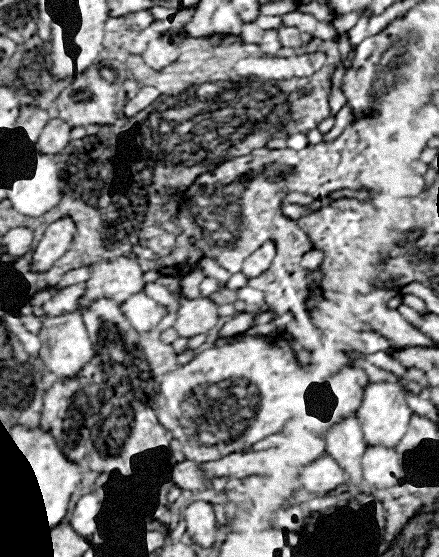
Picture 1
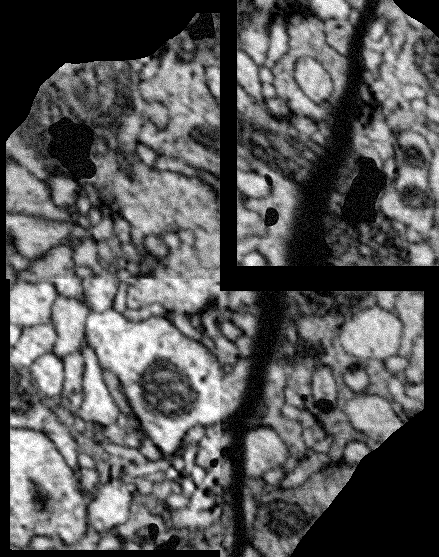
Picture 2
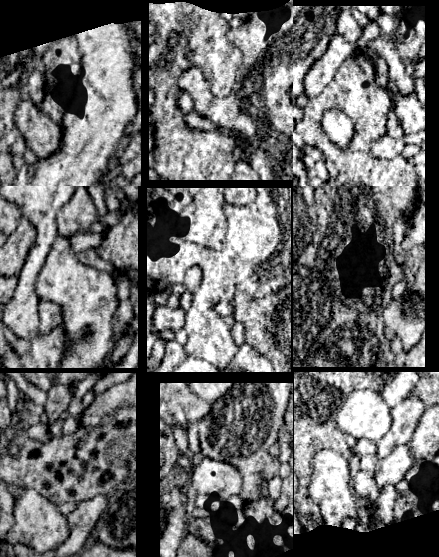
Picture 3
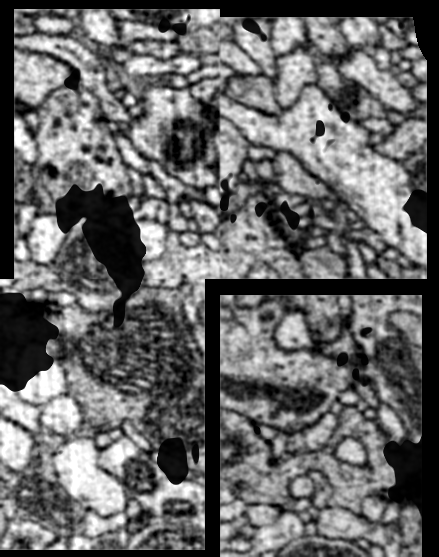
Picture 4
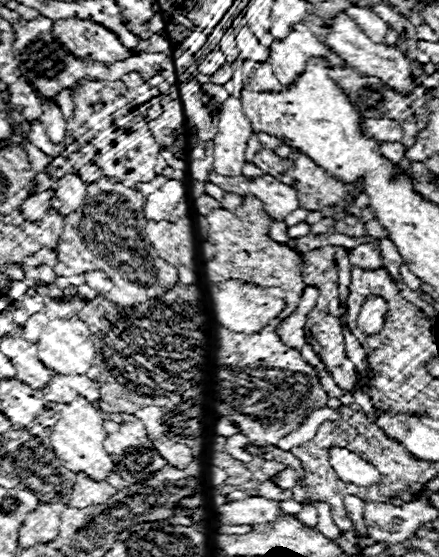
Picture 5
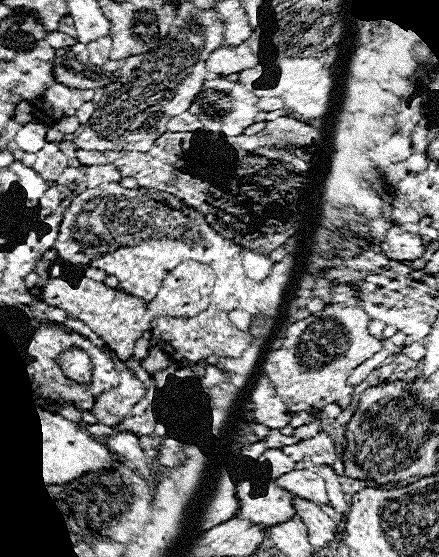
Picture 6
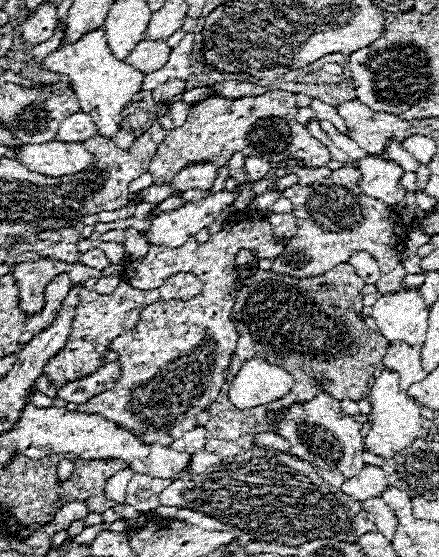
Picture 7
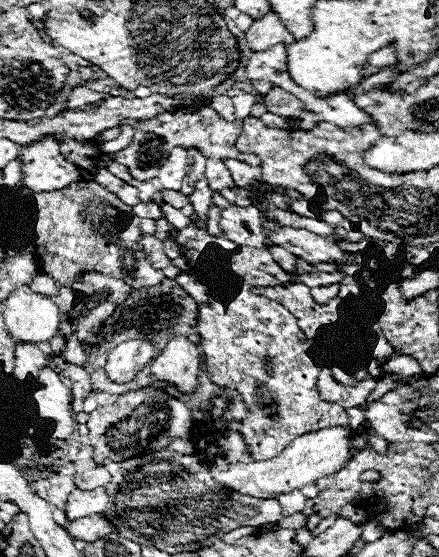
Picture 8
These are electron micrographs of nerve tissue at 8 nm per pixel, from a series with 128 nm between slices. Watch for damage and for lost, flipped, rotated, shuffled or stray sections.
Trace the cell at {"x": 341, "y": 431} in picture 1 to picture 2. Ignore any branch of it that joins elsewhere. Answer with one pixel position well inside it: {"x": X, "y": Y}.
{"x": 35, "y": 340}

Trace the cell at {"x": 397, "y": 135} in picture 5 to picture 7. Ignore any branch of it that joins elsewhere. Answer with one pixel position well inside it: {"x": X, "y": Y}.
{"x": 76, "y": 128}

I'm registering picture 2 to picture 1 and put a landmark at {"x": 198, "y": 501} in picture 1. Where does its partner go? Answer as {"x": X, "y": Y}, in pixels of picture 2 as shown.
{"x": 129, "y": 472}

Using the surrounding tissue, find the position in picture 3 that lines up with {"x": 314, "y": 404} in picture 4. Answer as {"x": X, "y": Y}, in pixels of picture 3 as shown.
{"x": 295, "y": 156}

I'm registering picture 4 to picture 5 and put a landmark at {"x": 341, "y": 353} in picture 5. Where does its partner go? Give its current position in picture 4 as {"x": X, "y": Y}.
{"x": 353, "y": 356}

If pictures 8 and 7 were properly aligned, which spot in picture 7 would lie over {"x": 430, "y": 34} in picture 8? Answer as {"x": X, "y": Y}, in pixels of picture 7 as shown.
{"x": 17, "y": 50}

